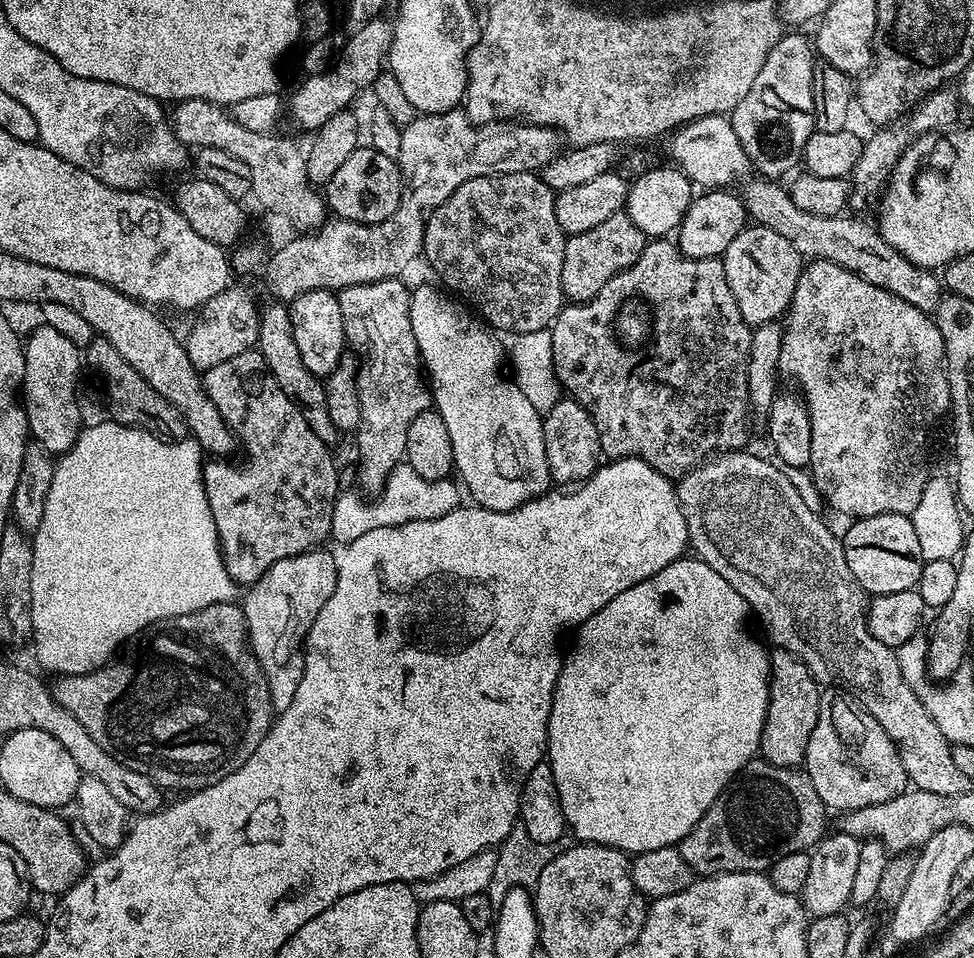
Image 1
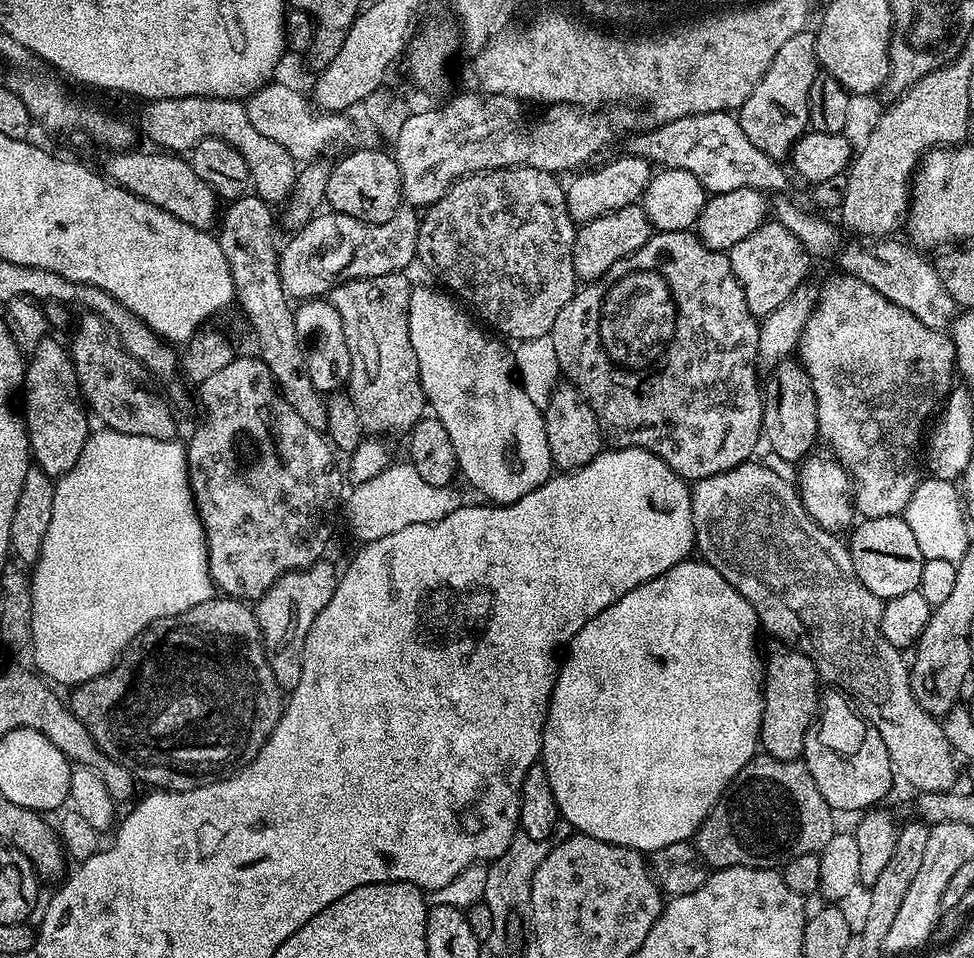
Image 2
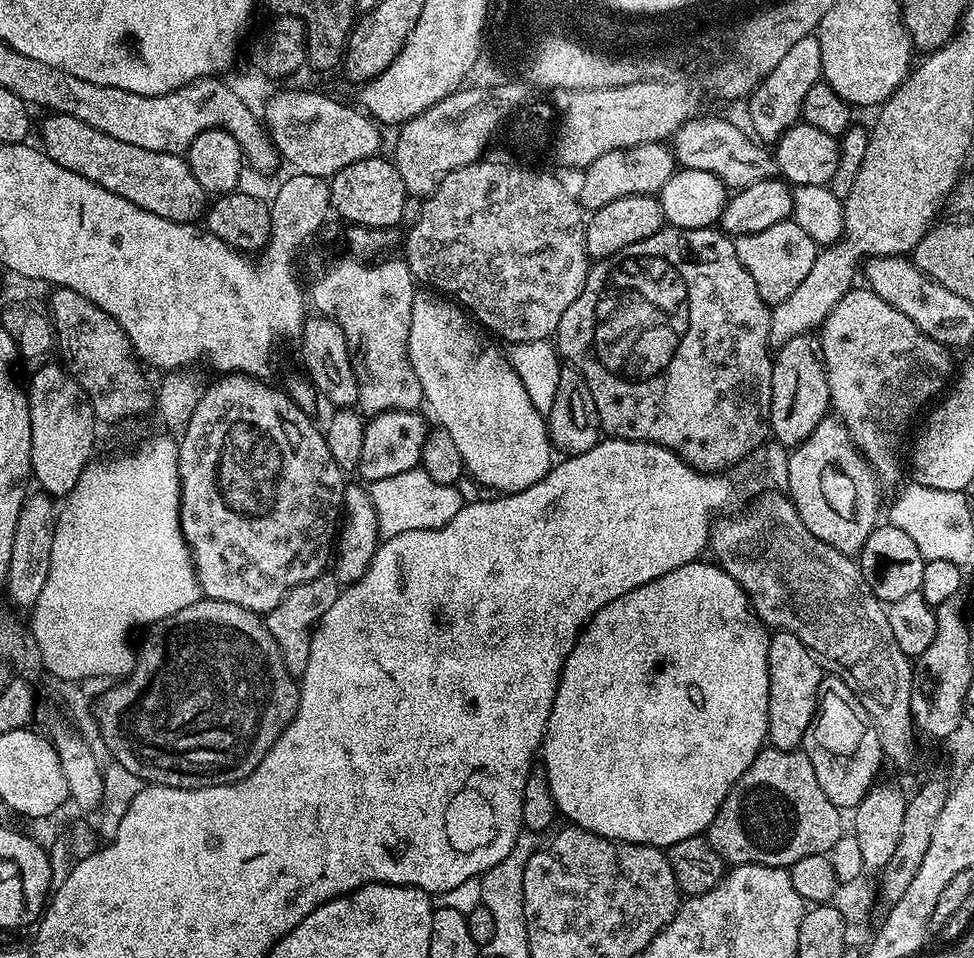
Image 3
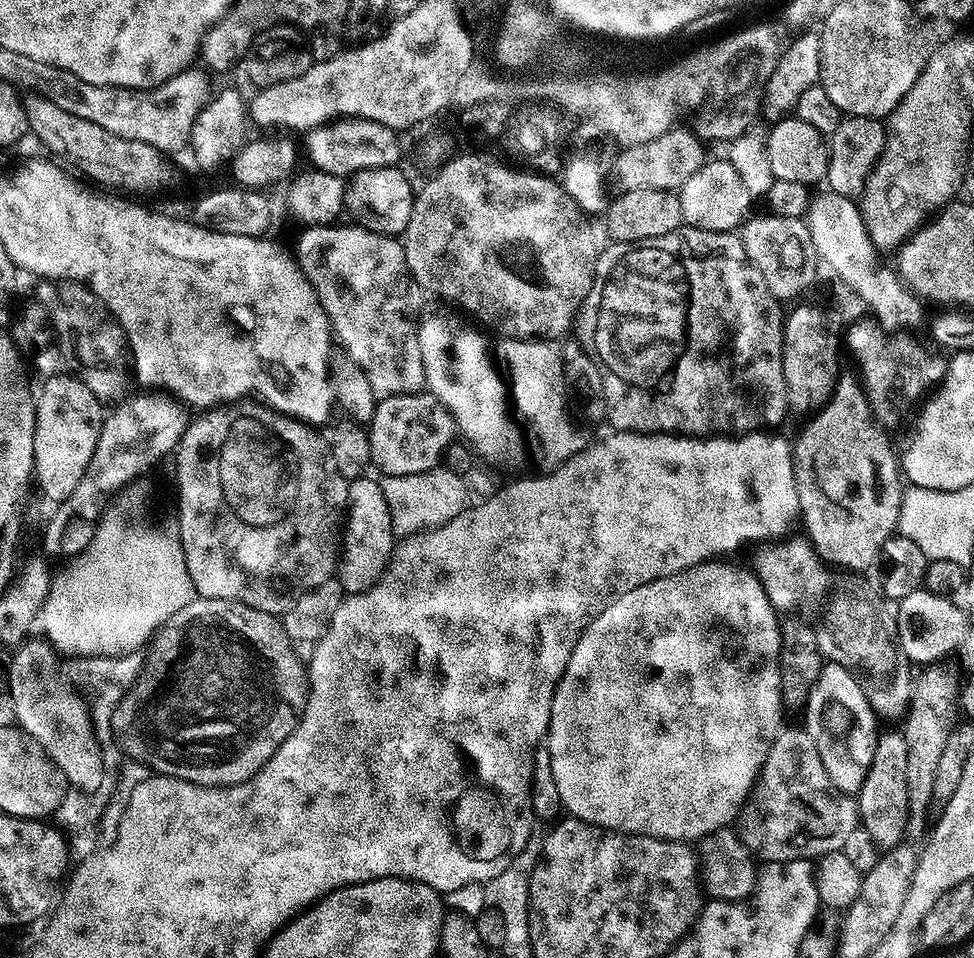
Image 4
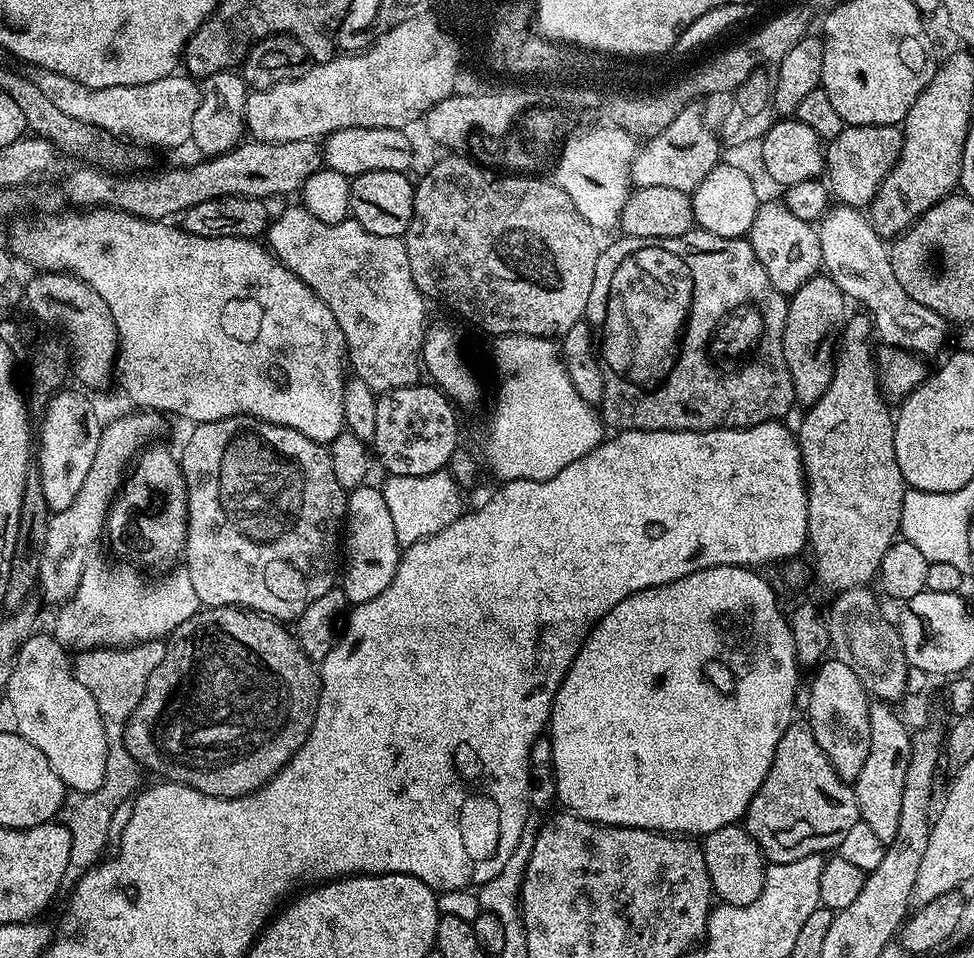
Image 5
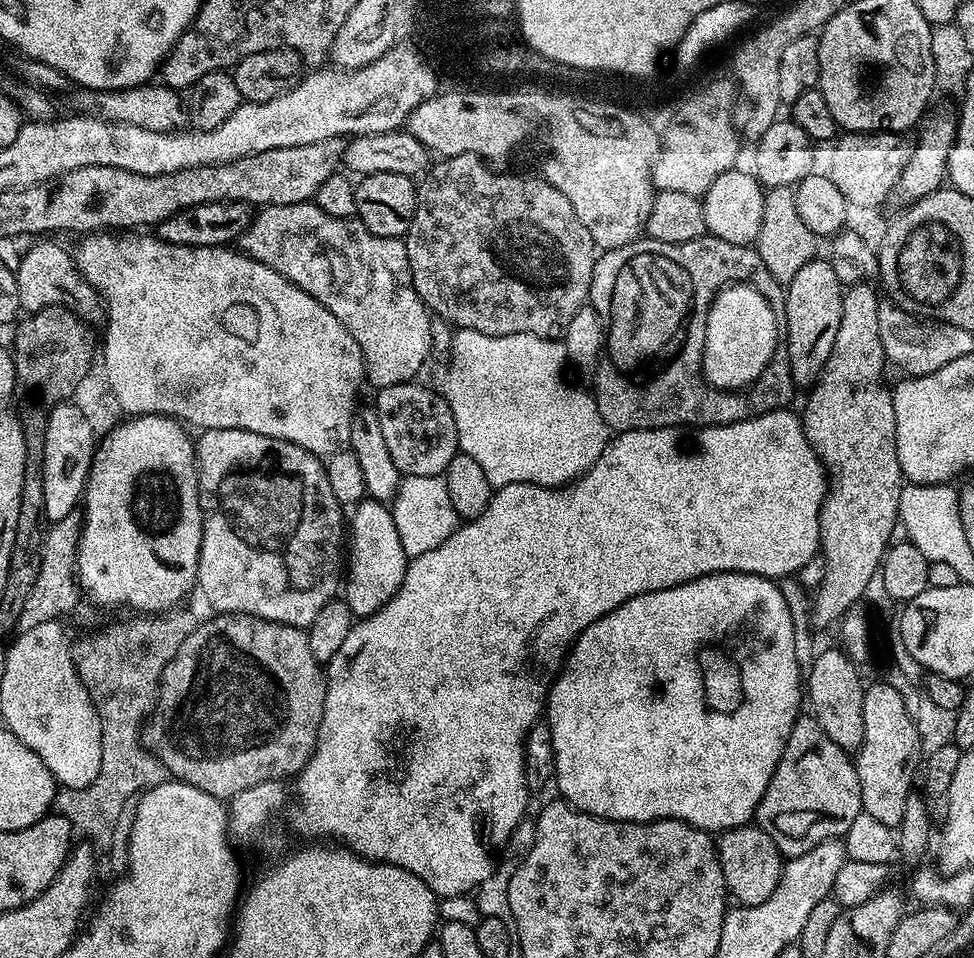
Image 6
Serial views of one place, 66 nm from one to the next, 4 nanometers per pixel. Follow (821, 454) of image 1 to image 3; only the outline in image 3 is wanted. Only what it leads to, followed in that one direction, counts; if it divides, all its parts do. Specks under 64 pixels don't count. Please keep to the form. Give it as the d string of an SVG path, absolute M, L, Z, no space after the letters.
M867 286L853 287L841 298L820 325L818 339L832 399L831 411L846 426L856 448L868 459L877 477L881 481L894 479L900 472L900 447L904 444L904 435L912 419L919 414L920 407L927 400L934 399L936 395L939 397L953 379L953 353L943 344L922 334L918 326L906 318L906 314L894 310L894 306L878 298L878 294L874 294Z

